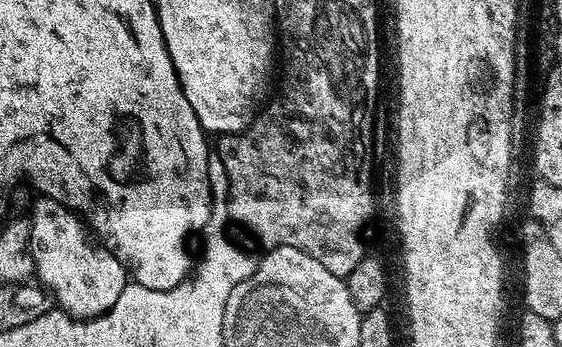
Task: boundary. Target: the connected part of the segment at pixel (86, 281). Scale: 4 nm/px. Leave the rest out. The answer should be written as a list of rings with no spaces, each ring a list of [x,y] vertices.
[[[39,195],[34,198],[29,210],[31,222],[31,254],[35,260],[35,277],[38,284],[47,290],[54,304],[70,317],[86,319],[108,313],[117,303],[121,291],[129,284],[129,270],[89,232],[78,213],[67,209],[53,199]]]

